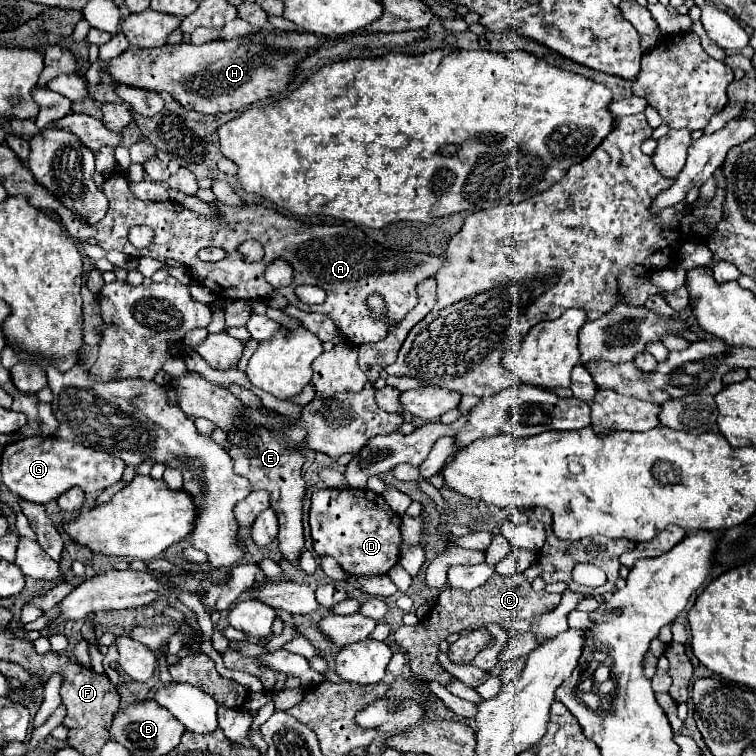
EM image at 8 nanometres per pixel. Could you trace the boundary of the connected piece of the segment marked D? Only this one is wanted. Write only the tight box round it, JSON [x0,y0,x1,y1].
[309,489,401,575]

